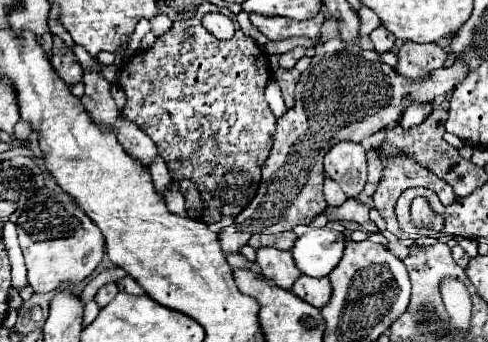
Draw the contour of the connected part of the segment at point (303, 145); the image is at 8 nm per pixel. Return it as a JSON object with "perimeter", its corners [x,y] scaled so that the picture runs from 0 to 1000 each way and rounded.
{"perimeter":[[[713,135],[684,164],[652,164],[652,158],[639,164],[631,205],[623,205],[611,228],[602,310],[590,316],[586,333],[566,351],[557,433],[537,485],[537,526],[525,556],[525,573],[484,632],[484,649],[475,661],[447,678],[447,702],[459,743],[488,737],[492,719],[500,719],[516,684],[566,684],[566,678],[598,673],[611,655],[635,655],[668,608],[668,585],[660,567],[660,538],[664,538],[660,468],[664,468],[664,450],[684,421],[701,409],[742,415],[746,404],[762,398],[791,363],[811,357],[820,345],[820,327],[840,304],[840,292],[885,298],[889,281],[926,269],[930,251],[951,234],[951,222],[959,222],[959,187],[947,170],[934,170],[930,187],[918,199],[902,199],[885,211],[885,222],[873,234],[844,240],[844,234],[828,234],[820,216],[807,211],[807,199],[787,187],[766,146],[742,146],[738,135]]]}

